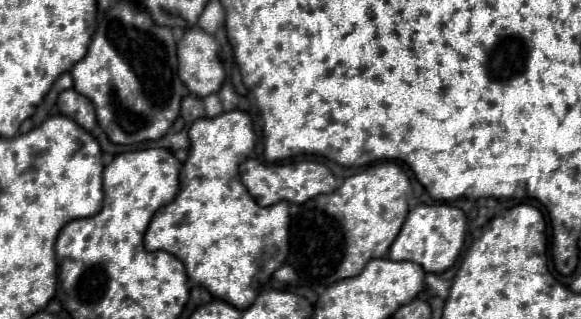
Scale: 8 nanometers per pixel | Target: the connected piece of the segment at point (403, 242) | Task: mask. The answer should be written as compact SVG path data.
M417 205L409 211L401 233L389 249L391 261L415 261L425 269L425 273L443 273L447 271L457 255L461 253L465 241L465 213L451 205Z

